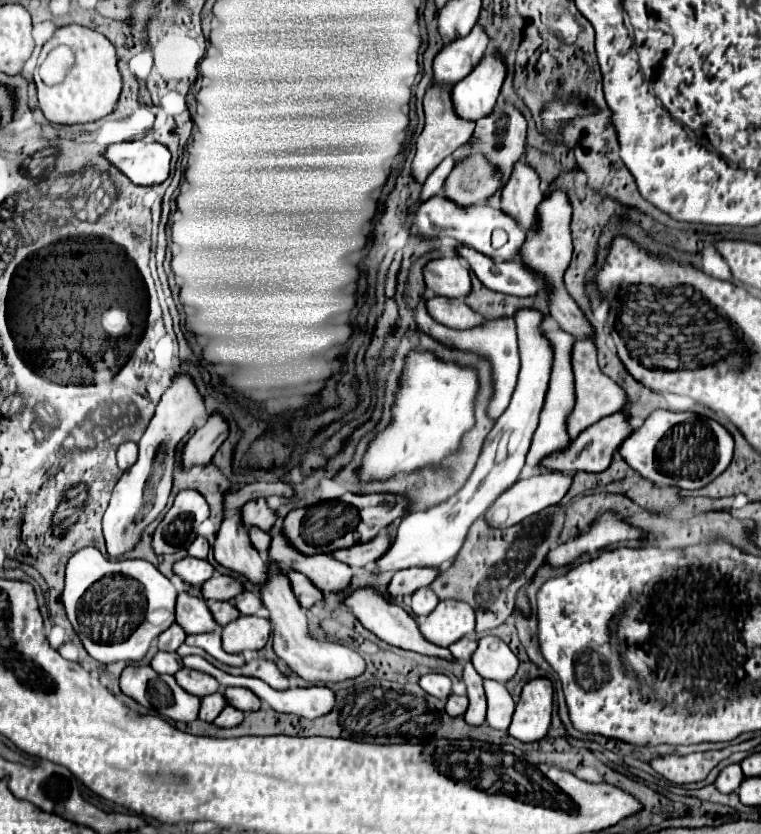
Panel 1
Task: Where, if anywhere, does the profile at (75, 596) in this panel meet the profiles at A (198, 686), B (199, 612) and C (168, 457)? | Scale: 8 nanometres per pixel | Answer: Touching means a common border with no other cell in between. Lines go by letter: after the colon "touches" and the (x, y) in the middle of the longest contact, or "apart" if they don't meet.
A: apart
B: touches (174, 605)
C: touches (113, 557)

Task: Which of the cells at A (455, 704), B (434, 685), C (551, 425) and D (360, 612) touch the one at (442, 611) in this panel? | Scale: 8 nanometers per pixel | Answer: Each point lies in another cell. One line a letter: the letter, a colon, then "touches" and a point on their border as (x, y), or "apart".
A: apart
B: apart
C: apart
D: touches (427, 638)

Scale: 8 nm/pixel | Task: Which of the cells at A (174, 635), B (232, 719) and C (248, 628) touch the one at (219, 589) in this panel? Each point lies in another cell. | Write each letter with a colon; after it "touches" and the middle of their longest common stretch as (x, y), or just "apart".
A: apart
B: apart
C: apart

